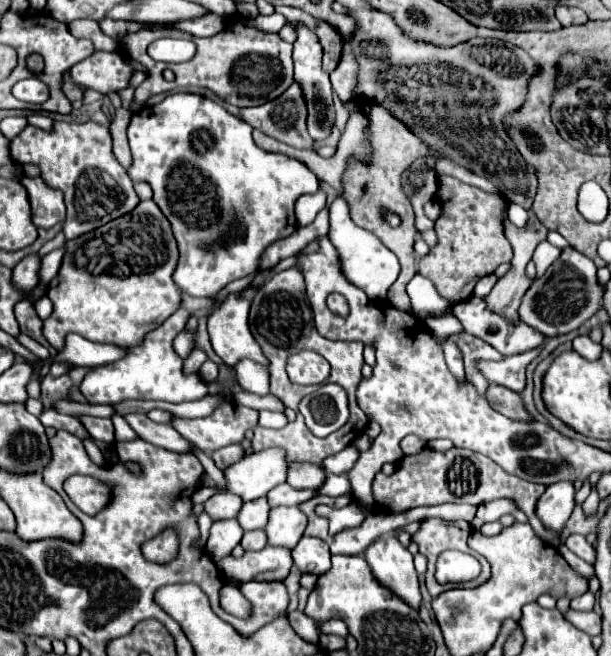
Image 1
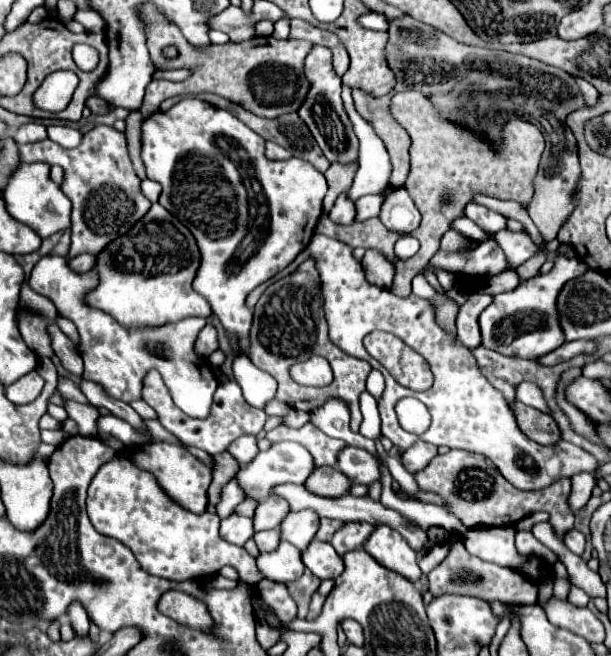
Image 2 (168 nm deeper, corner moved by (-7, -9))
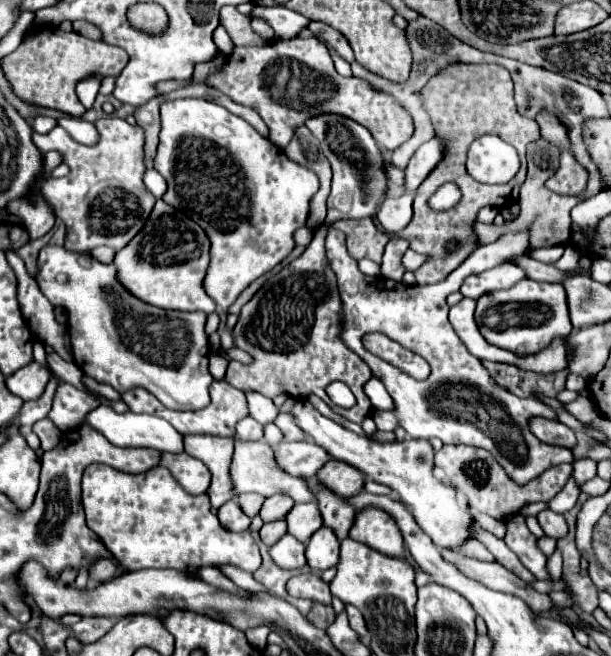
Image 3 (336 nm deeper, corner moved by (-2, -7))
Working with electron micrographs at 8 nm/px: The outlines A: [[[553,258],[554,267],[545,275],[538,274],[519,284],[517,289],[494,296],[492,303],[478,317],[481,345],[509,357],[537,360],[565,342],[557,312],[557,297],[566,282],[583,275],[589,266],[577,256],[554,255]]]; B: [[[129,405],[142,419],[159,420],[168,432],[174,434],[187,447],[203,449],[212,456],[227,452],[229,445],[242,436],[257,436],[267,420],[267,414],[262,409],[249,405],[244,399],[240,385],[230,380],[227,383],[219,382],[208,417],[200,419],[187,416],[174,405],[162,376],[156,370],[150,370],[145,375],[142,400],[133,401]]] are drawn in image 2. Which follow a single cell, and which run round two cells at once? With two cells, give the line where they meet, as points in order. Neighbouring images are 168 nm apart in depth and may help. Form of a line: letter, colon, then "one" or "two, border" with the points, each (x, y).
A: one
B: two, border (142, 400), (157, 414), (159, 419)

